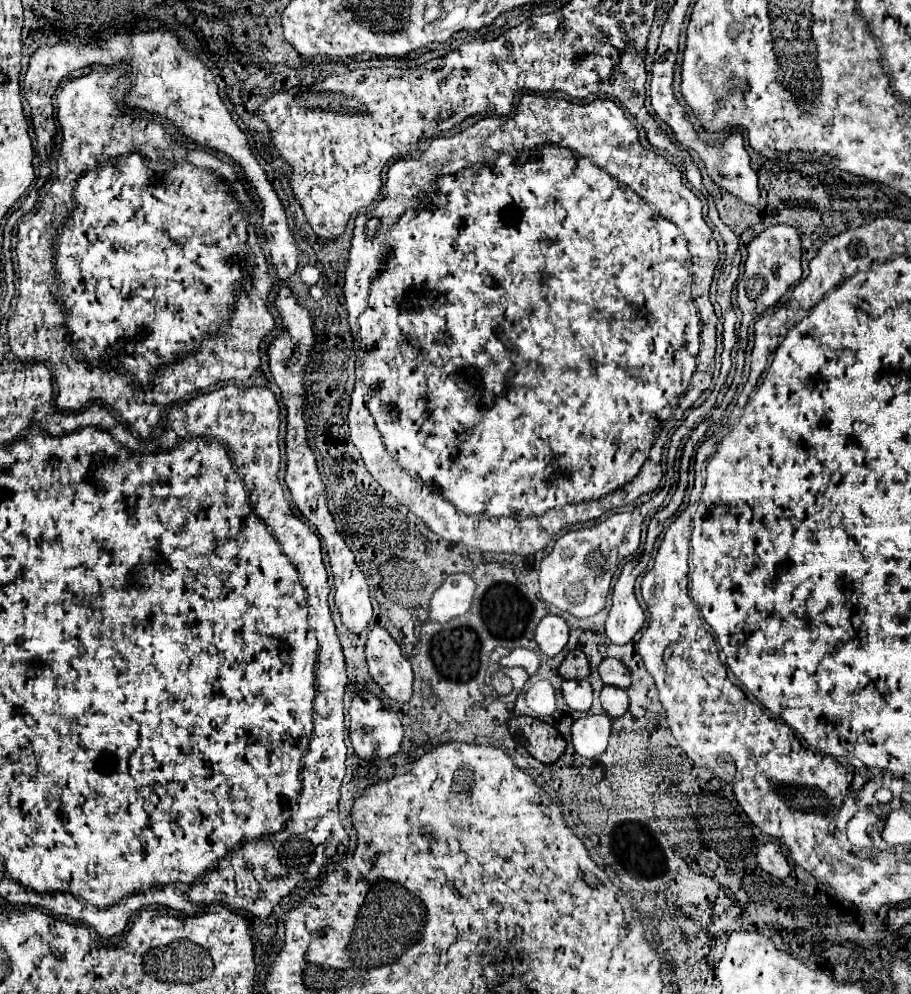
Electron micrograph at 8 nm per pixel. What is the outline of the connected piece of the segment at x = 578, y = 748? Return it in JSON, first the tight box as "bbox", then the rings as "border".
{"bbox":[571,714,611,758],"border":[[[607,714],[601,716],[585,716],[573,722],[571,740],[575,752],[583,758],[595,758],[607,748],[607,740],[611,736],[611,718]]]}

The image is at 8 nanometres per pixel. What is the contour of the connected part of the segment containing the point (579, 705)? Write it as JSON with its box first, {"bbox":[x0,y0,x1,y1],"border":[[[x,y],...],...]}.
{"bbox":[561,680,593,712],"border":[[[565,680],[561,684],[561,694],[569,708],[577,712],[587,712],[591,708],[593,690],[587,680]]]}

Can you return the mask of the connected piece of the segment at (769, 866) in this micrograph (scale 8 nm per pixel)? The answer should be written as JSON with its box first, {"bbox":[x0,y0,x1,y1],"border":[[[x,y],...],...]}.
{"bbox":[757,842,791,878],"border":[[[769,842],[759,848],[757,852],[757,864],[761,870],[769,872],[775,878],[787,878],[791,868],[787,864],[787,858],[781,852],[781,846],[775,842]]]}

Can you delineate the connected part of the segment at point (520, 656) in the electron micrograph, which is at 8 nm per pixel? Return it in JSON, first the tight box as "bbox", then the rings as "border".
{"bbox":[499,648,539,676],"border":[[[515,648],[509,652],[509,656],[499,660],[501,666],[521,666],[529,676],[533,676],[539,668],[539,652],[527,650],[527,648]]]}

